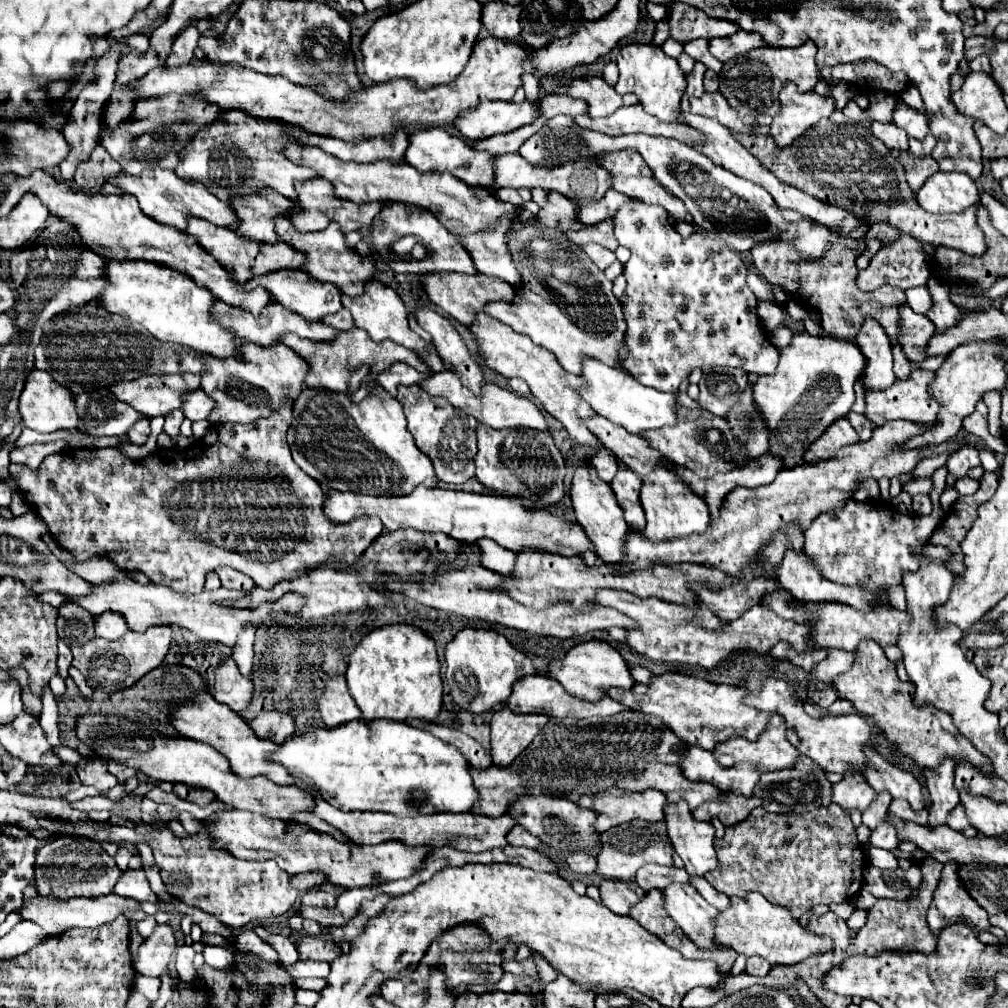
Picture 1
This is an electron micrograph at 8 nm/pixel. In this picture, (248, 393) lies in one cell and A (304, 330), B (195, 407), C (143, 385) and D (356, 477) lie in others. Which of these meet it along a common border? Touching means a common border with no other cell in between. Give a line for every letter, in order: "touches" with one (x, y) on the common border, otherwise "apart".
A: touches (257, 343)
B: touches (212, 399)
C: touches (200, 380)
D: touches (299, 395)

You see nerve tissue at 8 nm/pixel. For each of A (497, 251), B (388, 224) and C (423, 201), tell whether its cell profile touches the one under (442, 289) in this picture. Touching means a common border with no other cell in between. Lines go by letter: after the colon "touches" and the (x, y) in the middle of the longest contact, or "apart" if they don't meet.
A: touches (497, 278)
B: touches (449, 271)
C: apart

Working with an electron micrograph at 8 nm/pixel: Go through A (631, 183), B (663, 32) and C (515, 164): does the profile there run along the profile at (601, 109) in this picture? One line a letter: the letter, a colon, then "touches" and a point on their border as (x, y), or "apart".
A: apart
B: apart
C: apart

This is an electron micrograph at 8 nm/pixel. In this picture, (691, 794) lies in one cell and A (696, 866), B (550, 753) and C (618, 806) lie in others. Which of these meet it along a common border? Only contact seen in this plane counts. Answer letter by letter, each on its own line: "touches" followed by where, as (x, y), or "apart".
A: touches (684, 801)
B: touches (643, 769)
C: touches (652, 789)

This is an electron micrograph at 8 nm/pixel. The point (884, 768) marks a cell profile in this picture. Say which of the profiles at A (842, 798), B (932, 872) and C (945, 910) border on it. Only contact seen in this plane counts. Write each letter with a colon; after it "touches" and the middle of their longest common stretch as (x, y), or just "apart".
A: touches (869, 783)
B: apart
C: apart

